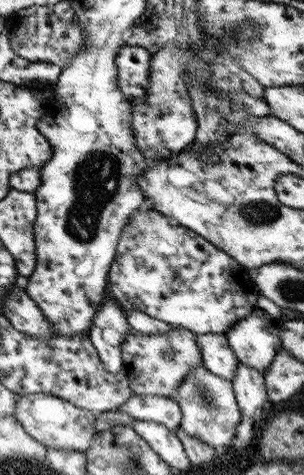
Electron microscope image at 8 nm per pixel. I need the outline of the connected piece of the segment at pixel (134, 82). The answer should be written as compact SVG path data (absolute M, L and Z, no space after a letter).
M126 45L118 51L114 58L116 86L130 103L142 104L145 102L151 54L141 47Z

